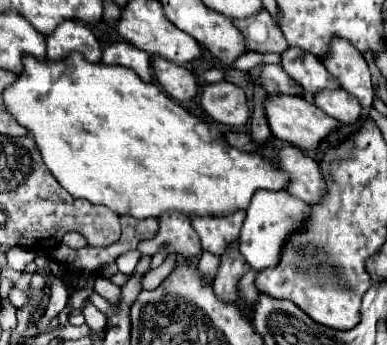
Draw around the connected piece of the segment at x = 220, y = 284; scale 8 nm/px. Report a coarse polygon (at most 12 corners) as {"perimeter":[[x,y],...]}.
{"perimeter":[[239,242],[221,254],[213,282],[223,300],[237,300],[237,282],[249,270]]}

